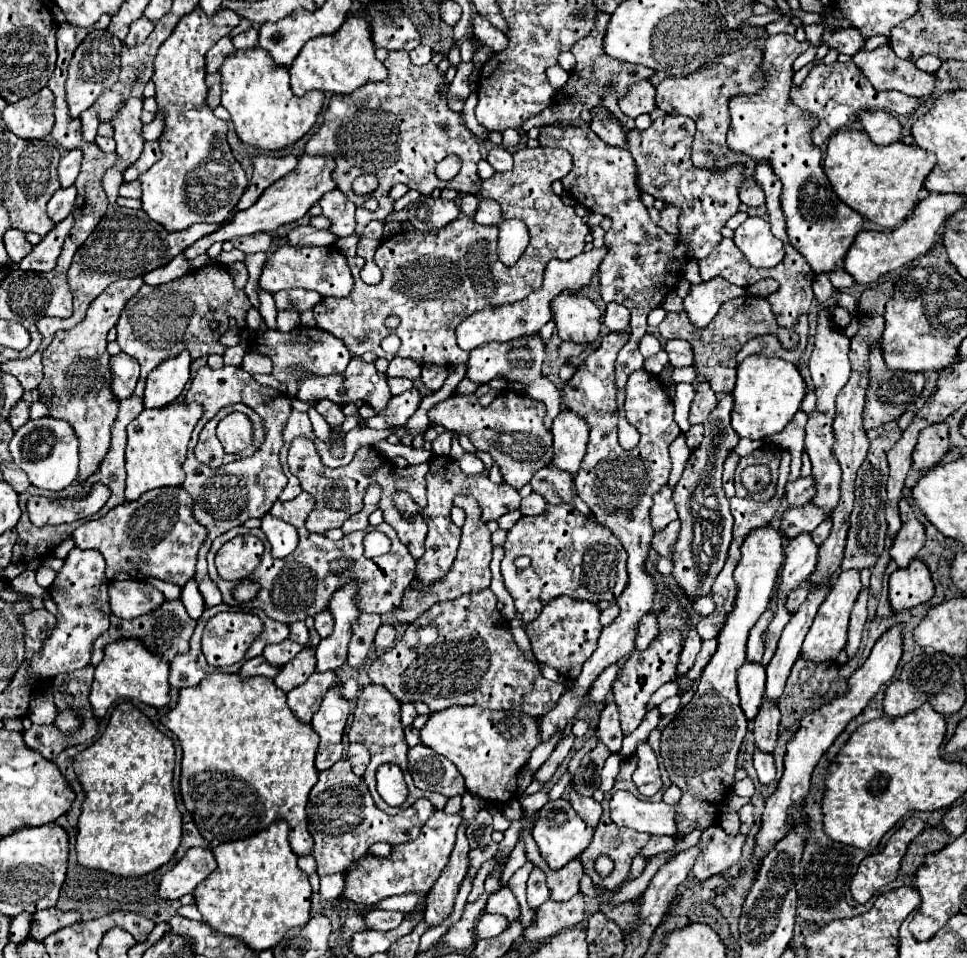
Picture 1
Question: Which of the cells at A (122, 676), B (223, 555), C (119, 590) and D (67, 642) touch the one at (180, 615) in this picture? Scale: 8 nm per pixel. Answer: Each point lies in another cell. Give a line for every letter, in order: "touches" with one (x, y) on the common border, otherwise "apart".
A: touches (138, 641)
B: apart
C: touches (137, 616)
D: touches (97, 637)

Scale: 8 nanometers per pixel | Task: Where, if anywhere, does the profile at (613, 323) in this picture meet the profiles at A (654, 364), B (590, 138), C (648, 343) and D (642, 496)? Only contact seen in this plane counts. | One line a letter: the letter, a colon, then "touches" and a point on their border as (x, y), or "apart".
A: apart
B: touches (627, 310)
C: apart
D: touches (619, 332)

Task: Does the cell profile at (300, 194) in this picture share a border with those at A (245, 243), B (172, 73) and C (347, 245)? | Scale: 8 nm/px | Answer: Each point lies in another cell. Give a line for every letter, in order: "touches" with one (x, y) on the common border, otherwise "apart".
A: touches (251, 234)
B: touches (228, 218)
C: apart

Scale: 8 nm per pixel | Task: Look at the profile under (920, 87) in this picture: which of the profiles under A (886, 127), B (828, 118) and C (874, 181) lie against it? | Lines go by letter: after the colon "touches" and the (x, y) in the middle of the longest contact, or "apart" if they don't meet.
A: apart
B: touches (882, 90)
C: apart

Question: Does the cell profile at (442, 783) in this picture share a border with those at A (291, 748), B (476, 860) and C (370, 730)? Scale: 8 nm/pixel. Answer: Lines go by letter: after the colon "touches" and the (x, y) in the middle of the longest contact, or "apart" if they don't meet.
A: apart
B: apart
C: touches (414, 782)

